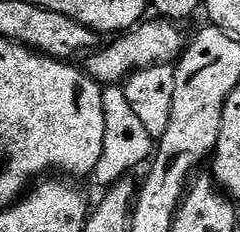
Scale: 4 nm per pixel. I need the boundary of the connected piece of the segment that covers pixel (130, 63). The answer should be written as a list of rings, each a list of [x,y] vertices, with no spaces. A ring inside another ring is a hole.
[[[158,16],[144,20],[138,26],[120,33],[107,47],[96,48],[86,55],[85,73],[98,82],[100,86],[119,86],[127,81],[131,74],[153,65],[174,63],[185,49],[185,37],[178,25],[168,22]],[[104,49],[104,50],[103,50]]]

